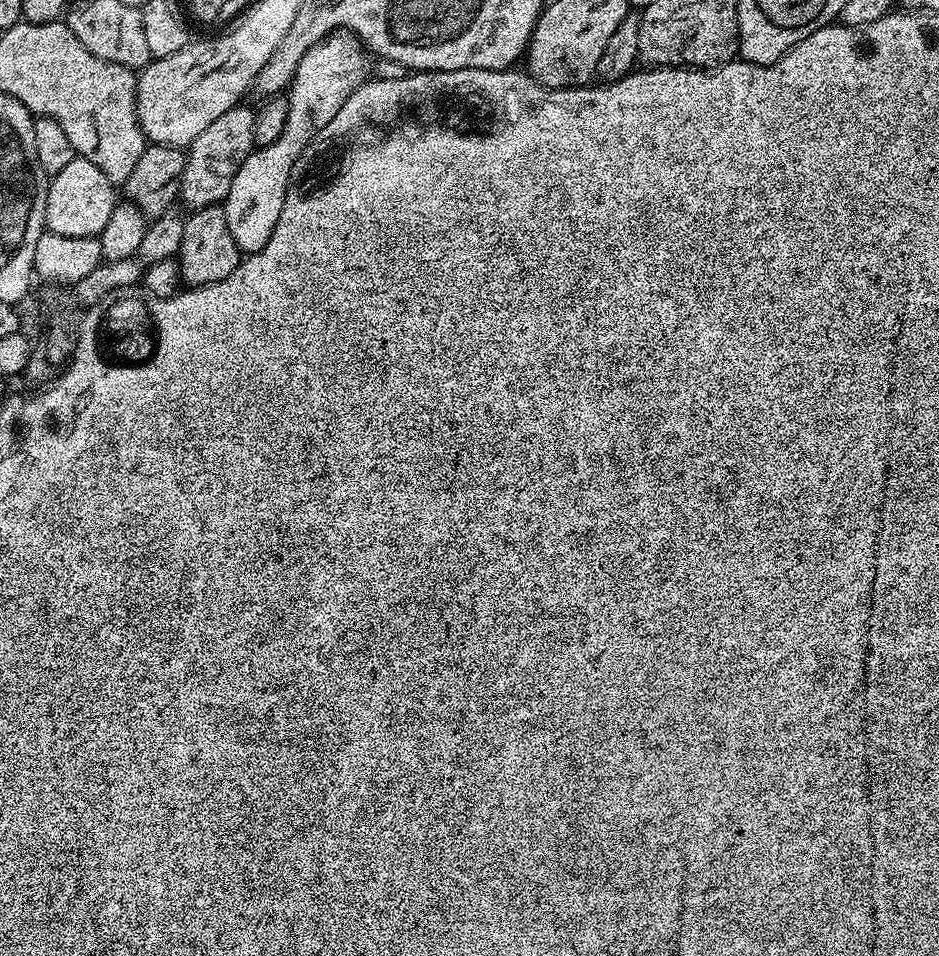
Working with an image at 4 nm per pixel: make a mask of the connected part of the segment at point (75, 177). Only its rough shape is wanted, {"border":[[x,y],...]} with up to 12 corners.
{"border":[[76,159],[48,181],[47,231],[99,237],[114,186]]}

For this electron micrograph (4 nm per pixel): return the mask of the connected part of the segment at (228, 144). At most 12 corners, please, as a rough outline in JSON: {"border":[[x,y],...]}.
{"border":[[237,106],[188,145],[189,209],[220,204],[254,151],[256,112]]}

